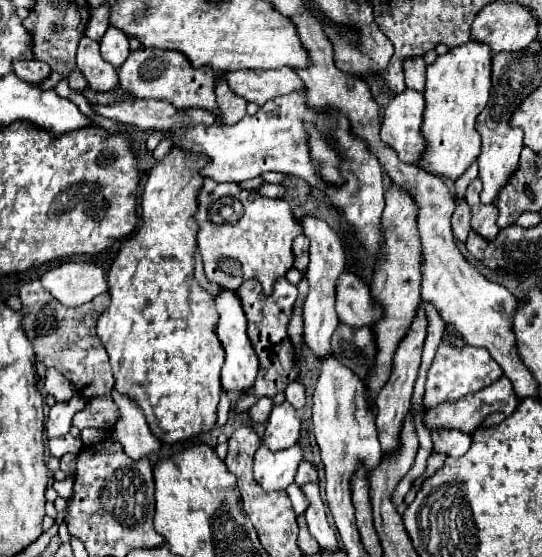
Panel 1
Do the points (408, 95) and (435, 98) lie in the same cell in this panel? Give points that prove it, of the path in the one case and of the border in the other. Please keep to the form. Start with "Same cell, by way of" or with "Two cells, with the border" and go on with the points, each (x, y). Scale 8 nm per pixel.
Two cells, with the border (418, 164), (427, 148), (427, 142), (422, 130), (423, 115), (426, 107), (423, 92)

